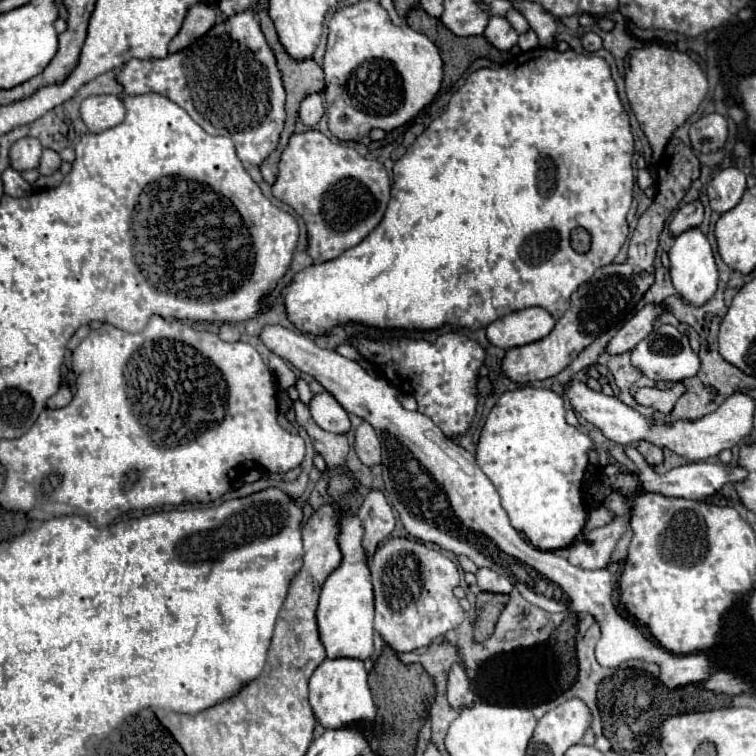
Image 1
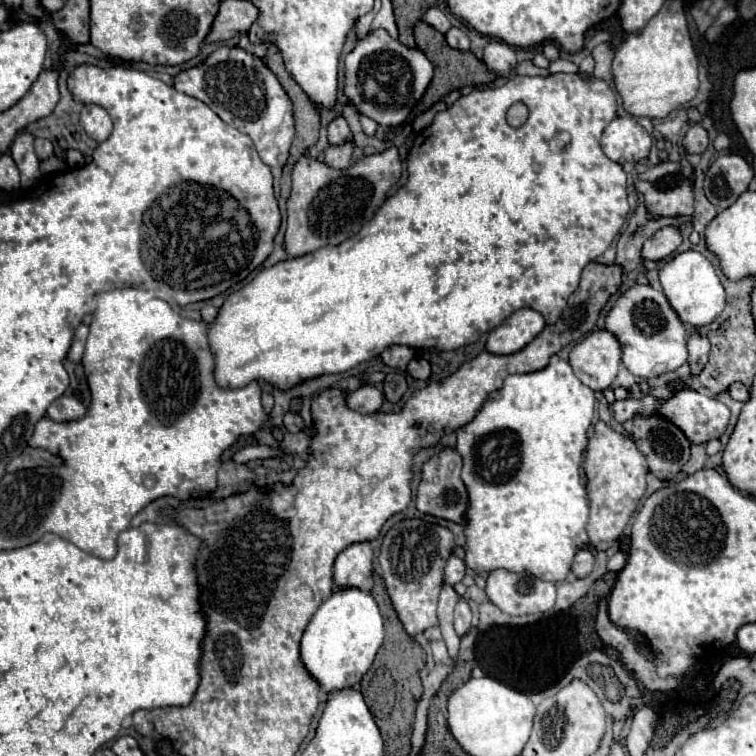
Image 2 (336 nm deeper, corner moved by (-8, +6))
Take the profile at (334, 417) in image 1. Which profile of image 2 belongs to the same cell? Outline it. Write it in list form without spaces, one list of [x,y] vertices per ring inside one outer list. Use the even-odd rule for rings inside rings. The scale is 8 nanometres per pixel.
[[[363,385],[345,397],[349,409],[357,413],[375,413],[383,403],[383,393],[373,385]]]

